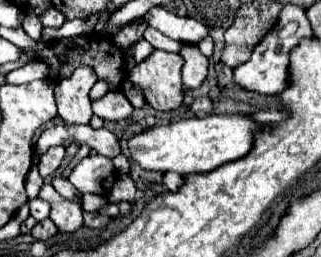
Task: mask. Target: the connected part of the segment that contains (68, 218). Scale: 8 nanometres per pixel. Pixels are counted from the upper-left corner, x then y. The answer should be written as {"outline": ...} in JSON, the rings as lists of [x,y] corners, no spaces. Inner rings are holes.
{"outline":[[[45,180],[41,192],[39,192],[39,198],[47,200],[51,204],[51,220],[53,224],[57,226],[59,232],[75,232],[77,228],[81,228],[83,224],[83,210],[81,210],[81,204],[79,202],[71,202],[71,200],[65,200],[53,186],[49,180]]]}

